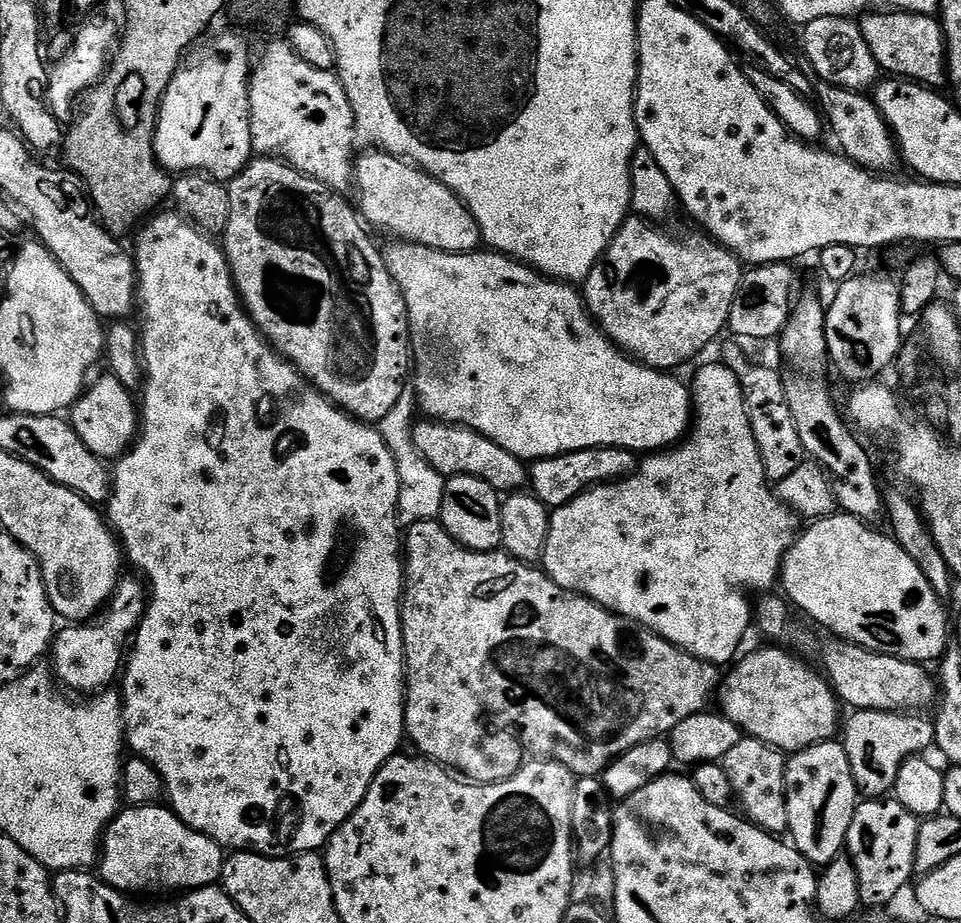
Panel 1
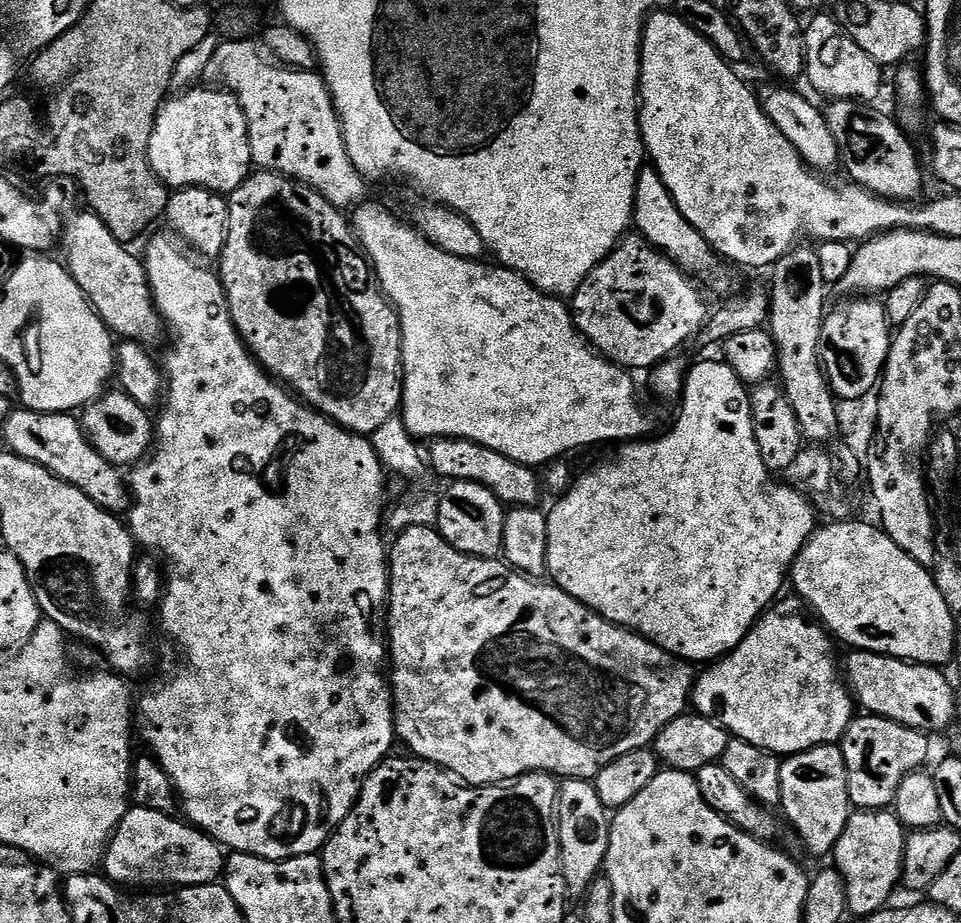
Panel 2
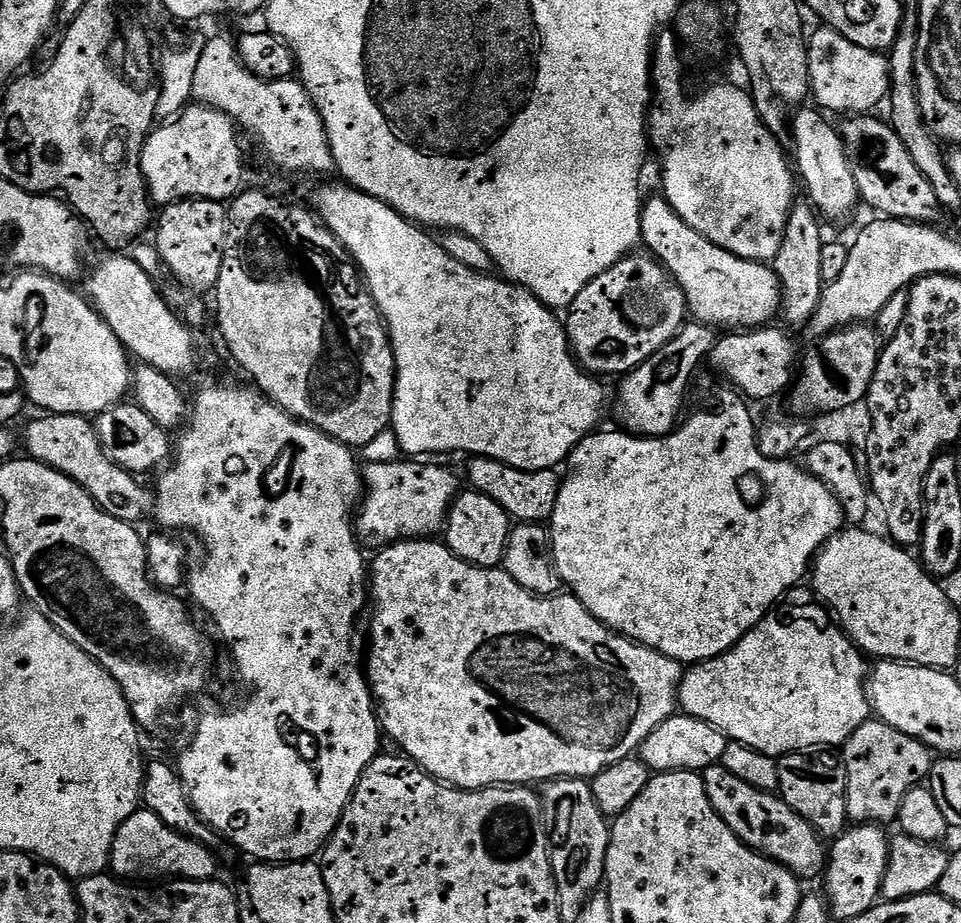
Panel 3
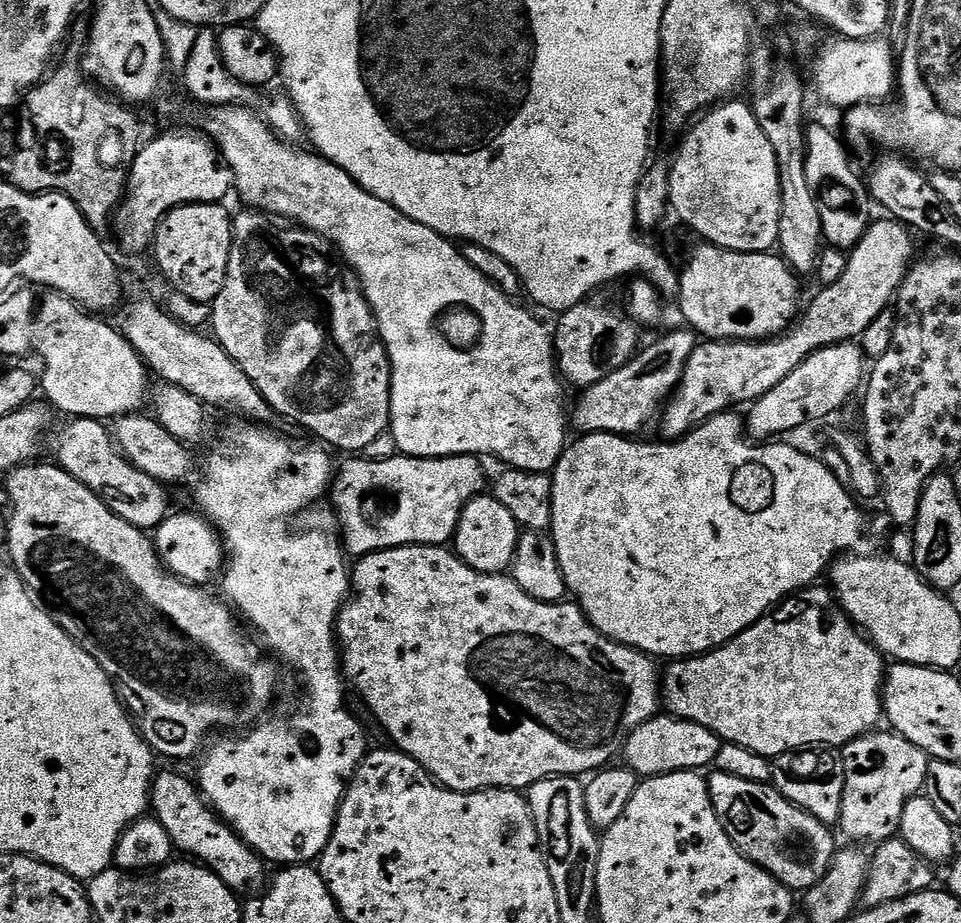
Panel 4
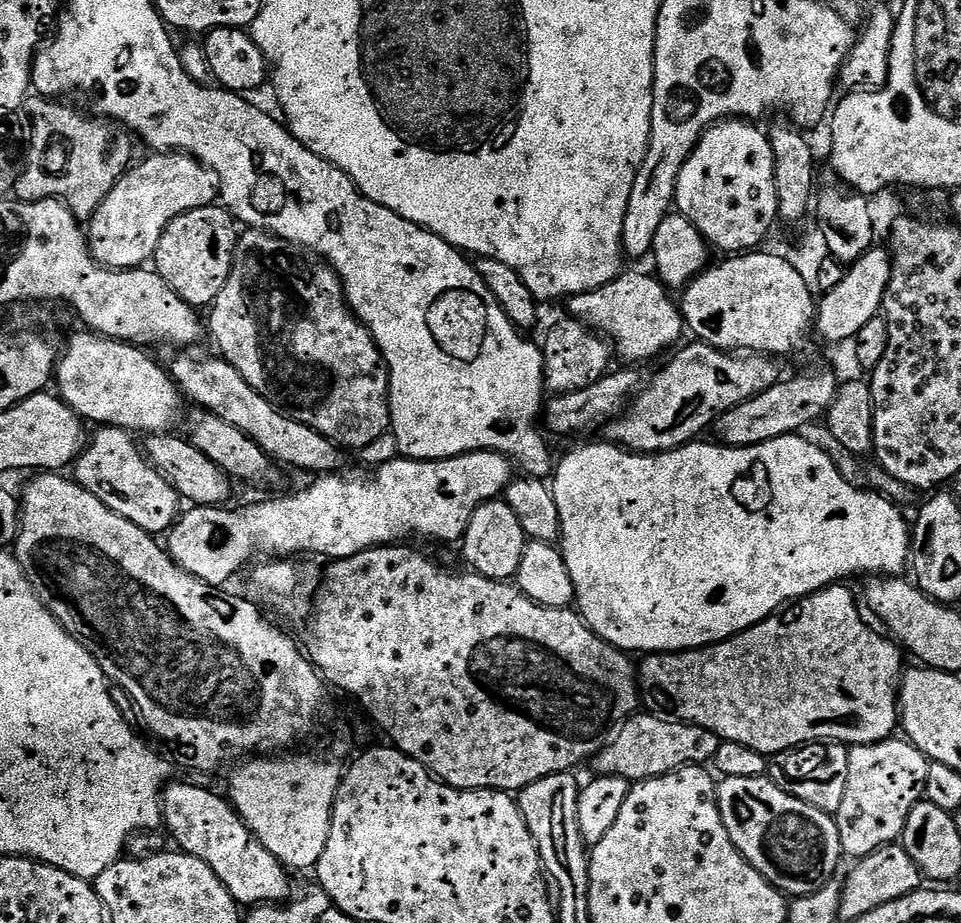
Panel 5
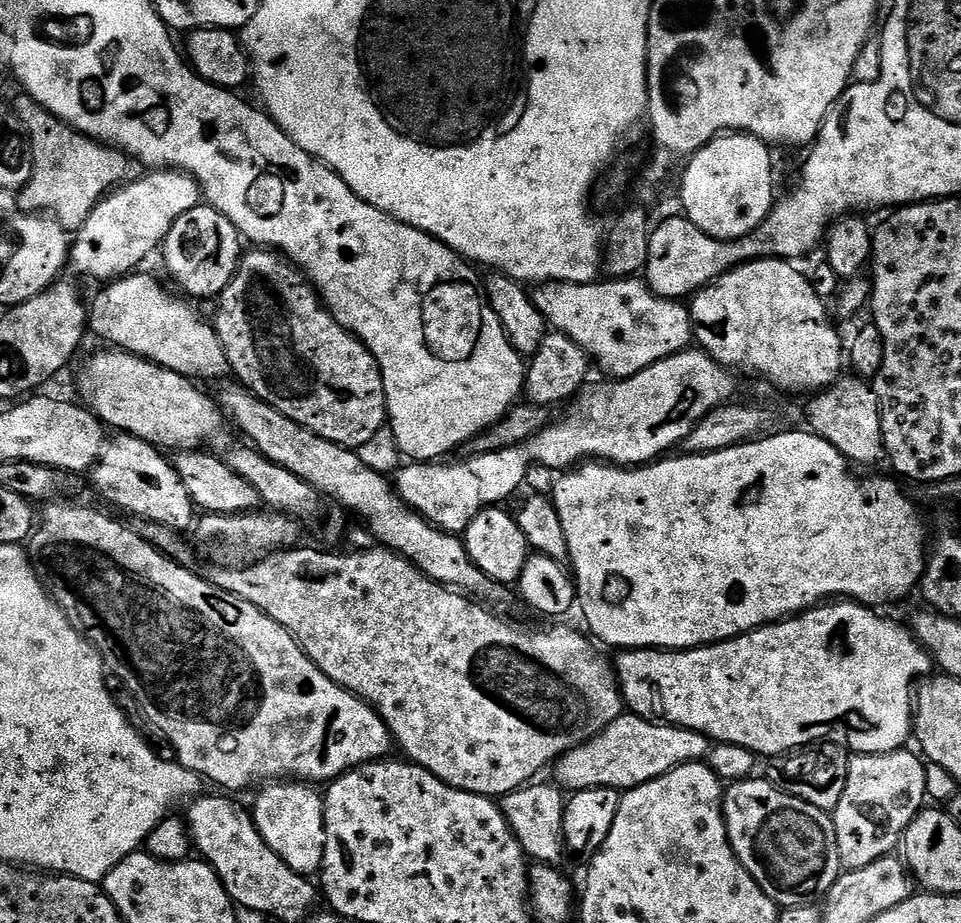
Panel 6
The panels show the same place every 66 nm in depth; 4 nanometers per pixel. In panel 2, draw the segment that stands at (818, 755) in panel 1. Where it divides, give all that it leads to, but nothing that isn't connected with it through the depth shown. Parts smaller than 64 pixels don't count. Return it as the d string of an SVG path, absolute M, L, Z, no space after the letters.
M823 744L787 757L782 763L782 798L779 807L784 808L783 819L792 823L801 842L814 855L824 856L827 852L829 855L835 849L838 838L842 838L850 815L843 747Z

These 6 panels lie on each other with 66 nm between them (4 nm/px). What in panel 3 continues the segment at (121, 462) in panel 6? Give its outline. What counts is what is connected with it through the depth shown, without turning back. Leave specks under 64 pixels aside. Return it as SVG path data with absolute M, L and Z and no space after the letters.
M40 414L37 420L32 420L28 424L28 429L24 432L24 444L28 447L27 455L38 461L40 464L50 466L54 470L58 470L62 474L66 474L74 482L78 482L78 486L82 486L86 490L86 494L90 494L90 498L94 498L94 502L103 512L109 512L114 518L119 520L127 520L129 522L137 522L144 515L151 513L154 508L154 496L151 491L148 492L139 484L137 477L125 470L122 466L118 466L106 454L106 450L102 450L102 442L96 433L95 423L87 416L62 416L59 414Z

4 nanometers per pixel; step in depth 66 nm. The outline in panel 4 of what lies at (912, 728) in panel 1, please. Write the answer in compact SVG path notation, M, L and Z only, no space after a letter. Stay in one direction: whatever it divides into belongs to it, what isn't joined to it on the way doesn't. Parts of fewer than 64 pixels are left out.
M873 730L866 736L859 736L849 744L843 745L842 748L844 793L842 794L842 810L840 811L838 828L841 828L852 839L849 841L860 846L868 846L864 844L879 846L885 840L893 839L899 833L902 810L906 810L906 806L915 796L921 795L930 759L927 752L914 746L914 742L910 742L899 732L895 730L880 731Z

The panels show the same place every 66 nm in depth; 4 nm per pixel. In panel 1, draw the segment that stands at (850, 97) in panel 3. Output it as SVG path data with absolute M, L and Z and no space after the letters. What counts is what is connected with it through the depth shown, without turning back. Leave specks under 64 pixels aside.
M842 16L814 18L814 22L803 25L802 32L804 60L819 79L852 92L871 89L877 83L882 70L874 54L870 54L870 46L866 46L866 40L862 38L859 23L855 19Z

